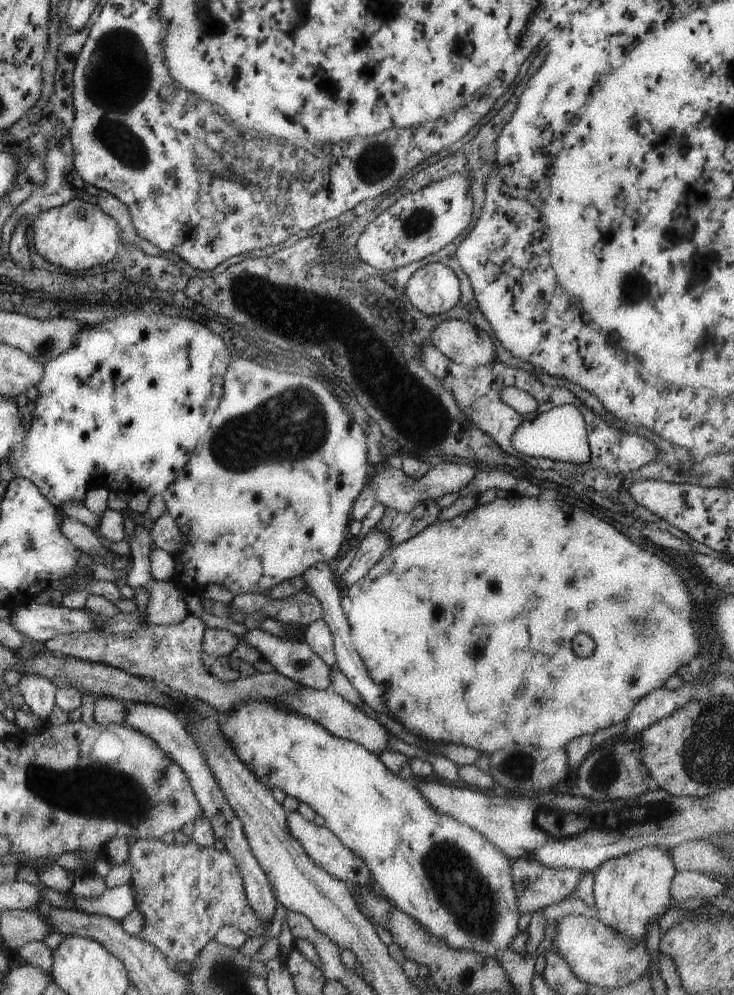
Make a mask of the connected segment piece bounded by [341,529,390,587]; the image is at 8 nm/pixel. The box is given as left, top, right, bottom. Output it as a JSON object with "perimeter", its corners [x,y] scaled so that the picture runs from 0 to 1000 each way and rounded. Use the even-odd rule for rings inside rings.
{"perimeter":[[[503,532],[490,543],[489,551],[484,555],[474,571],[465,577],[473,590],[489,585],[503,572],[531,552],[530,535],[516,532]]]}

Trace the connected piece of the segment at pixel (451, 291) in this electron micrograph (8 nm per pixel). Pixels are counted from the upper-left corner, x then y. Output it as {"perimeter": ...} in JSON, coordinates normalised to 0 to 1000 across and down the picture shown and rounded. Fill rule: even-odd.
{"perimeter":[[[587,264],[560,275],[552,287],[552,297],[576,316],[604,316],[623,306],[627,283],[609,267]]]}

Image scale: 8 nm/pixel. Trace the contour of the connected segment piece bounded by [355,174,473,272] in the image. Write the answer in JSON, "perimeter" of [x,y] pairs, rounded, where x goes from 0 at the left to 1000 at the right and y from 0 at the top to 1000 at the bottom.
{"perimeter":[[[614,175],[598,183],[552,195],[538,201],[527,211],[522,211],[489,237],[484,249],[495,263],[514,271],[537,272],[563,262],[589,256],[628,235],[644,213],[644,203],[639,195],[639,185],[631,175]]]}

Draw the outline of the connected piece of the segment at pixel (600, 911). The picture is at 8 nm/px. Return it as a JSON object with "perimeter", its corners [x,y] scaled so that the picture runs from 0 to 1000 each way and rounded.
{"perimeter":[[[876,851],[823,864],[808,876],[807,886],[807,911],[813,915],[815,925],[850,942],[877,947],[881,930],[898,925],[911,913],[913,890],[921,875],[906,851]]]}

